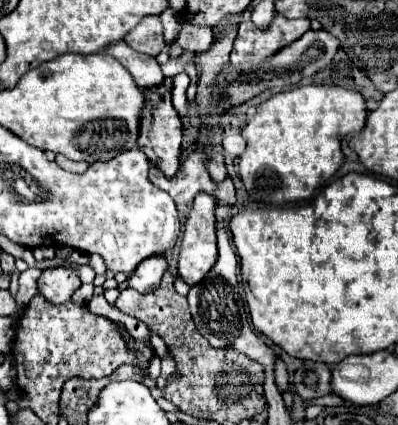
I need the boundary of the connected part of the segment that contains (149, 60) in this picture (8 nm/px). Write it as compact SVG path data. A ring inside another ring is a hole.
M120 41L116 45L108 45L108 49L104 53L108 53L110 57L116 57L128 69L128 73L134 77L134 81L140 89L162 83L162 71L160 71L158 61L154 57L132 51L124 41Z

